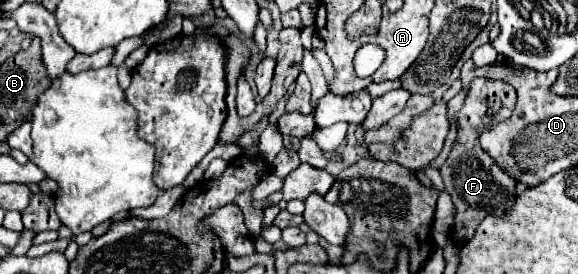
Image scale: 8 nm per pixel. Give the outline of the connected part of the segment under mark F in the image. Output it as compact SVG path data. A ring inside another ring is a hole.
M475 78L469 84L467 98L457 114L457 138L453 142L449 158L439 168L445 184L445 192L453 198L453 204L457 208L457 220L449 232L451 240L455 240L457 244L467 242L467 238L475 234L475 226L487 214L501 214L501 210L505 210L507 206L511 206L511 202L515 202L517 182L511 176L507 176L503 170L499 170L499 166L495 166L495 162L479 148L479 140L477 140L483 130L489 130L491 126L507 118L515 110L515 102L517 102L515 90L507 82Z

